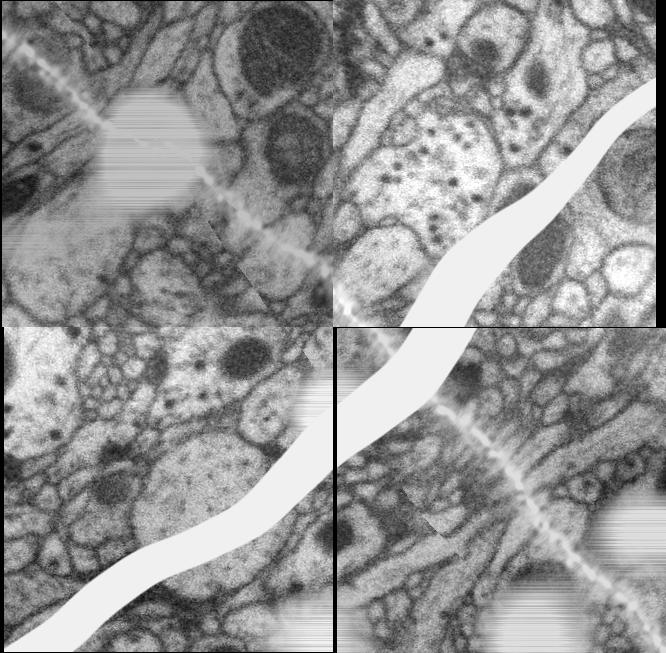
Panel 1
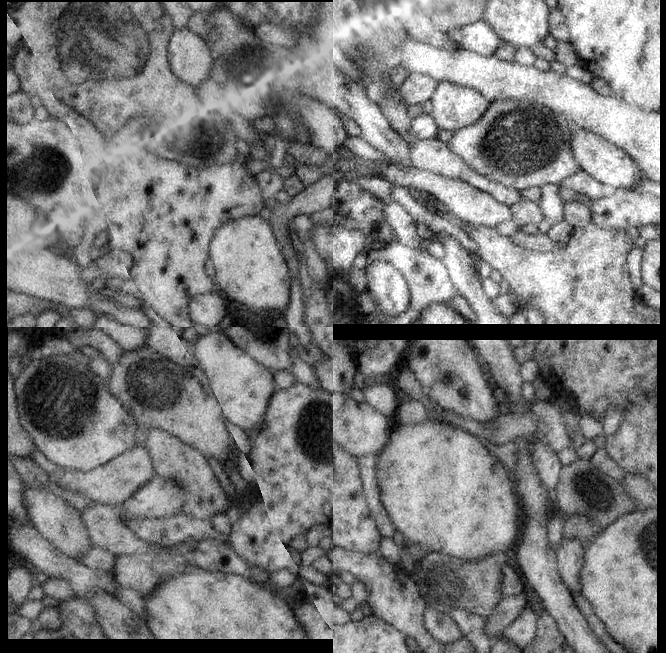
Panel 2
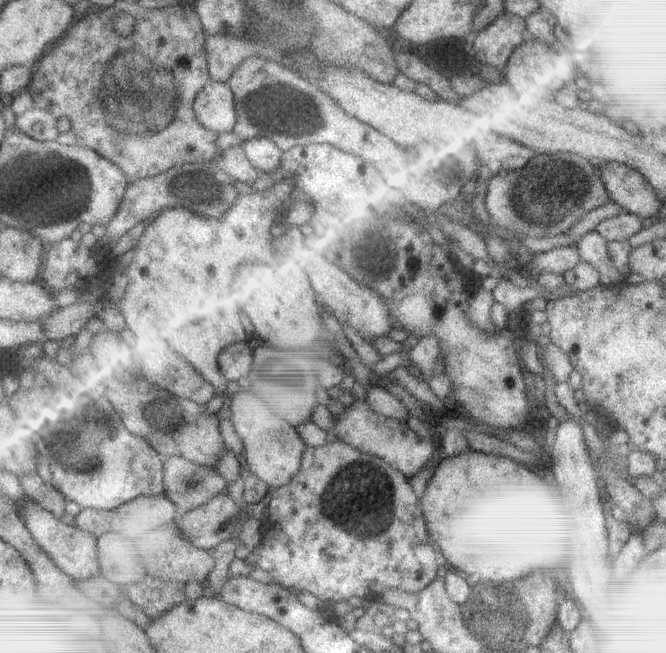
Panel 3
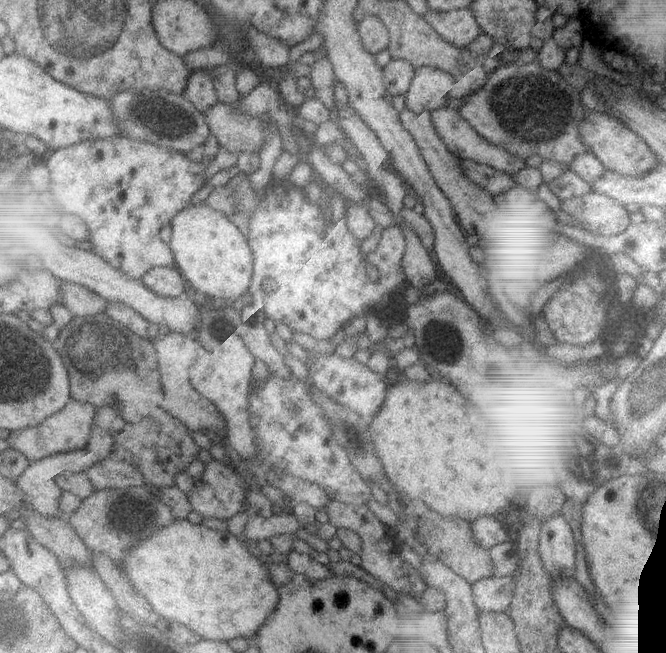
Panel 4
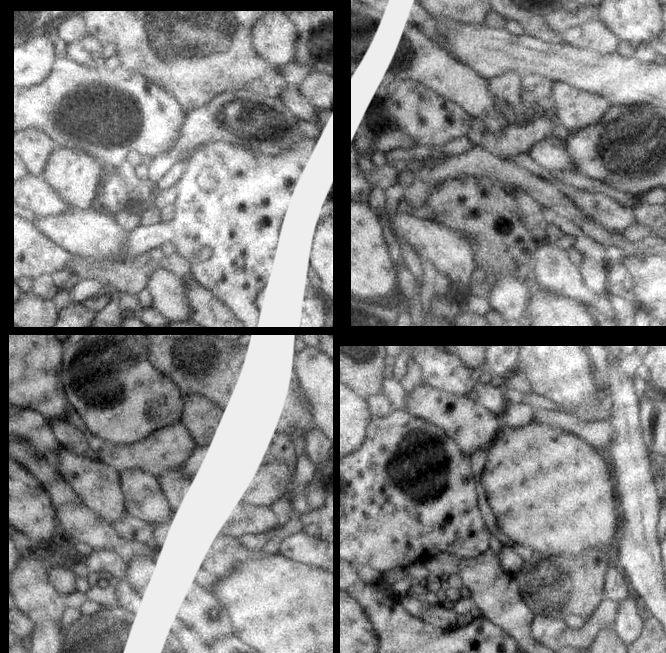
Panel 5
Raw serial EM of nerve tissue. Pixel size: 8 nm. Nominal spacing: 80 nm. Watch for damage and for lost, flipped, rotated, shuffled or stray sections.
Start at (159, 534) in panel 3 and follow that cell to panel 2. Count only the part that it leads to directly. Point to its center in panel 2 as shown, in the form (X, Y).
(174, 530)

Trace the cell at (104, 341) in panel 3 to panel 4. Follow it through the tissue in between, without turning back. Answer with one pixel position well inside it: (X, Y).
(81, 302)

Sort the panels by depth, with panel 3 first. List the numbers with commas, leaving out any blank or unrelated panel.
3, 5, 2, 1, 4

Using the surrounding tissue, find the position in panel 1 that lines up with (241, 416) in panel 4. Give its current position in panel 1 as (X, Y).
(238, 313)

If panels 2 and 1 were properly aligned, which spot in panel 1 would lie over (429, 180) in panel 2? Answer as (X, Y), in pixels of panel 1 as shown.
(508, 500)

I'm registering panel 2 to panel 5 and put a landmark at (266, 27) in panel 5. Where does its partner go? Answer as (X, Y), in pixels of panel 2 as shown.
(175, 47)

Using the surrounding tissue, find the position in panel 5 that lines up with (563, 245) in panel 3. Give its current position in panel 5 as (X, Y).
(647, 203)

